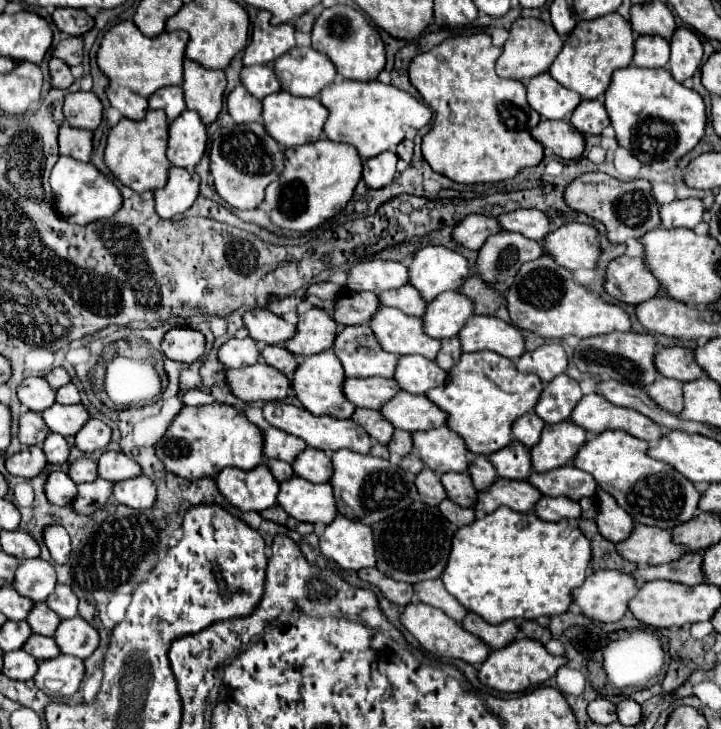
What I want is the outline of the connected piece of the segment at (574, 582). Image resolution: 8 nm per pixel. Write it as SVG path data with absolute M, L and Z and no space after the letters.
M497 508L493 514L477 518L473 524L463 526L453 536L447 568L441 576L447 592L451 592L469 612L479 614L489 624L505 620L537 620L539 616L557 616L573 604L573 590L579 588L587 576L591 562L591 542L579 532L575 522L559 520L545 522L539 516L521 514L511 508Z

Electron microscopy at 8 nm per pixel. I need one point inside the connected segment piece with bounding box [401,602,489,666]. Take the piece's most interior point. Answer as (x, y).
(432, 627)

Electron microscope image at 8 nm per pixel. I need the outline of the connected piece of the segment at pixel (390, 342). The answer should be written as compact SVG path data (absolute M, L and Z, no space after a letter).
M379 308L371 318L371 328L383 350L405 356L421 354L429 360L435 360L441 340L435 340L423 332L423 320L407 316L397 308Z

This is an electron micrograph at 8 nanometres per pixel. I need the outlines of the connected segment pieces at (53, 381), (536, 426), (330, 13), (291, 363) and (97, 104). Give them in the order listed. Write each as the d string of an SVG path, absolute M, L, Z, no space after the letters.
M53 368L45 378L47 378L47 382L49 382L53 388L61 388L63 384L69 384L69 382L71 382L71 376L67 374L65 368Z
M527 412L519 420L515 420L513 436L519 442L523 442L527 448L533 448L541 438L543 426L545 426L545 422L539 420L539 416L535 416L535 412Z
M337 4L333 8L325 8L315 20L311 46L317 52L325 54L335 64L337 74L341 74L347 80L375 80L385 68L385 46L379 32L367 22L367 18L359 10L351 6Z
M263 346L261 356L267 364L281 370L287 378L291 378L295 374L295 368L299 366L297 358L291 356L291 352L287 352L287 348L283 348L283 346Z
M75 92L65 96L63 114L69 126L95 130L103 116L103 104L93 92Z

